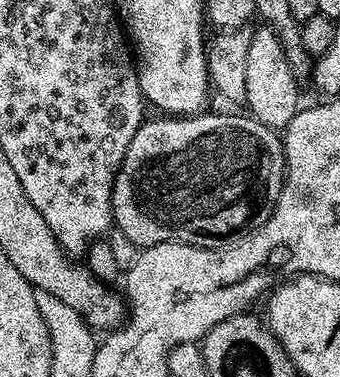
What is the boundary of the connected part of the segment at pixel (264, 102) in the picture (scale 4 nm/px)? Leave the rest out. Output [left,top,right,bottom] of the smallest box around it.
[244,24,299,132]

